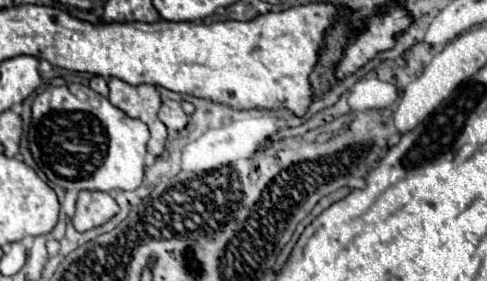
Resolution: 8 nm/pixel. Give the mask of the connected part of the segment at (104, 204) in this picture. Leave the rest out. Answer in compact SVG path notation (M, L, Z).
M81 191L77 199L77 213L73 217L73 225L77 231L89 231L97 225L107 223L115 213L119 213L119 205L109 193Z

